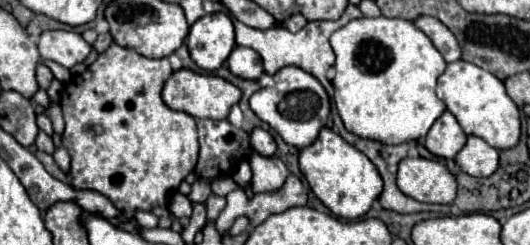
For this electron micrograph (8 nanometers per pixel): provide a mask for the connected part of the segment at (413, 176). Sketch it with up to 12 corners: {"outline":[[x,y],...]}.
{"outline":[[404,158],[396,184],[418,202],[452,204],[456,178],[438,160]]}

